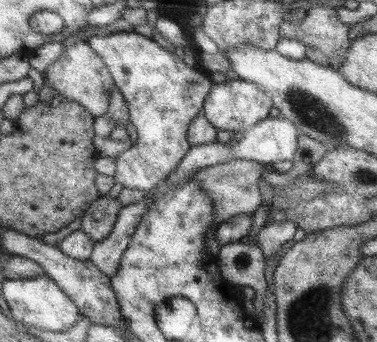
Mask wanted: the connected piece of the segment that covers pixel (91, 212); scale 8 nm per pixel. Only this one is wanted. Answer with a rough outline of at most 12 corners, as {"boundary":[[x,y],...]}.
{"boundary":[[98,197],[82,217],[94,244],[112,233],[123,204]]}

